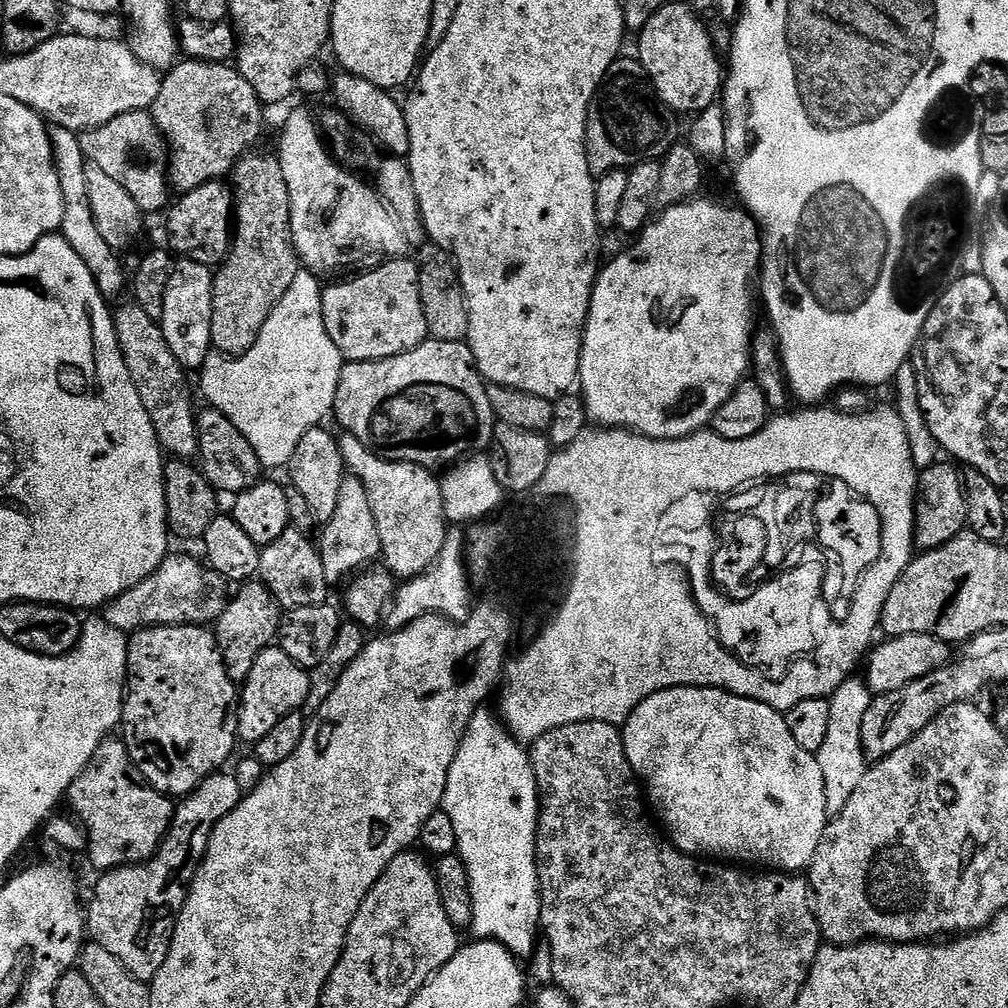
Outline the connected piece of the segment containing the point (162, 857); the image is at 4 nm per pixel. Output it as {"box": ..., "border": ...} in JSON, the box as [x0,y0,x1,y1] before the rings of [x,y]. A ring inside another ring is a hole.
{"box":[86,770,242,982],"border":[[[221,770],[203,780],[189,796],[175,805],[172,825],[156,855],[145,864],[116,868],[99,877],[92,892],[92,905],[86,908],[86,928],[95,943],[106,946],[134,978],[150,982],[162,970],[174,938],[182,906],[192,887],[212,831],[240,805],[242,793],[235,775]]]}

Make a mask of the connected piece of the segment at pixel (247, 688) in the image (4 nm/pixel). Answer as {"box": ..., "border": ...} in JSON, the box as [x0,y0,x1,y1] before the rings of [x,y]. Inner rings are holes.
{"box":[238,646,310,746],"border":[[[269,646],[258,654],[254,662],[254,670],[242,682],[242,691],[238,696],[240,713],[238,714],[239,739],[248,743],[248,746],[256,745],[286,714],[299,712],[304,707],[308,691],[310,690],[310,675],[290,654],[286,654],[279,646]]]}

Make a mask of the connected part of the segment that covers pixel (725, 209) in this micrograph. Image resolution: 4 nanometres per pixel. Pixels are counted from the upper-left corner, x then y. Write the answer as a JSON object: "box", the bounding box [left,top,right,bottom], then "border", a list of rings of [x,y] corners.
{"box":[578,198,764,440],"border":[[[693,198],[693,199],[691,199],[691,200],[689,200],[689,201],[687,201],[687,202],[685,202],[685,203],[682,203],[682,204],[674,204],[674,205],[671,205],[671,206],[668,206],[668,207],[665,207],[665,208],[664,208],[664,209],[663,209],[663,211],[664,211],[664,213],[662,213],[662,214],[661,214],[661,216],[660,216],[660,213],[659,213],[659,215],[657,215],[657,216],[656,216],[656,217],[655,217],[655,219],[653,219],[653,220],[652,220],[652,221],[651,221],[651,222],[649,222],[649,223],[647,223],[647,224],[645,224],[645,226],[644,226],[644,230],[643,230],[643,232],[641,232],[641,233],[639,233],[639,235],[637,235],[637,236],[636,236],[636,237],[635,237],[635,240],[636,240],[636,245],[634,245],[634,246],[633,246],[633,248],[632,248],[632,249],[630,249],[630,250],[629,250],[629,252],[624,252],[624,253],[622,253],[622,254],[621,254],[621,256],[616,256],[616,257],[614,257],[614,258],[613,258],[613,260],[612,260],[612,261],[610,261],[610,262],[609,262],[609,264],[608,264],[608,265],[606,265],[606,266],[605,266],[605,268],[604,268],[604,265],[603,265],[603,267],[601,267],[601,268],[600,268],[600,269],[599,269],[599,272],[598,272],[598,275],[597,275],[597,277],[596,277],[596,284],[595,284],[595,286],[594,286],[594,287],[592,287],[592,301],[591,301],[591,302],[590,302],[590,306],[589,306],[589,307],[588,307],[588,317],[587,317],[587,318],[586,318],[586,322],[585,322],[585,323],[584,323],[584,345],[583,345],[583,346],[582,346],[582,350],[581,350],[581,351],[580,351],[580,375],[579,375],[579,377],[578,377],[578,392],[579,392],[579,395],[580,395],[580,396],[581,396],[581,397],[582,397],[582,399],[583,399],[583,401],[584,401],[584,409],[586,409],[586,410],[587,410],[587,411],[588,411],[588,418],[589,418],[589,421],[591,421],[591,423],[592,423],[592,424],[593,424],[593,425],[596,425],[596,426],[599,426],[599,427],[600,427],[600,428],[601,428],[601,429],[605,429],[605,428],[622,428],[622,429],[625,429],[625,430],[627,430],[627,431],[630,431],[630,432],[639,432],[639,433],[640,433],[640,435],[641,435],[641,436],[649,436],[649,437],[650,437],[650,438],[654,438],[654,439],[655,439],[655,440],[677,440],[677,439],[678,439],[678,438],[682,438],[682,437],[683,437],[683,436],[691,436],[691,435],[692,435],[692,433],[694,433],[694,432],[698,432],[698,431],[701,431],[701,430],[704,430],[704,429],[707,429],[707,428],[708,428],[708,427],[709,427],[709,425],[711,425],[711,423],[712,423],[712,416],[713,416],[713,414],[715,414],[715,413],[716,413],[716,411],[718,411],[718,409],[720,409],[720,407],[721,407],[721,406],[722,406],[722,402],[726,402],[726,398],[730,398],[730,394],[734,394],[734,390],[735,390],[735,389],[736,389],[736,388],[737,388],[737,387],[738,387],[738,385],[740,385],[740,383],[742,383],[742,382],[743,382],[743,381],[744,381],[744,380],[745,380],[745,378],[746,378],[746,377],[747,377],[747,376],[748,376],[748,375],[749,375],[749,372],[750,372],[750,357],[751,357],[751,355],[752,355],[752,342],[753,342],[753,339],[754,339],[754,331],[753,331],[753,332],[752,332],[752,288],[753,288],[753,292],[754,292],[754,285],[755,285],[755,284],[756,284],[756,283],[757,283],[757,280],[758,280],[758,273],[759,273],[759,271],[760,271],[760,269],[761,269],[761,267],[762,267],[762,257],[763,257],[763,254],[764,254],[764,242],[763,242],[763,239],[762,239],[762,229],[761,229],[761,227],[760,227],[760,225],[759,225],[759,224],[757,224],[757,223],[756,223],[756,219],[755,219],[755,217],[753,217],[753,216],[752,216],[752,213],[751,213],[751,212],[749,212],[749,211],[747,211],[747,210],[745,210],[745,209],[744,209],[744,208],[743,208],[743,207],[740,207],[740,206],[737,206],[737,208],[735,208],[735,206],[734,206],[734,205],[732,205],[732,204],[723,204],[723,202],[722,202],[722,201],[720,201],[720,200],[700,200],[700,199],[701,199],[701,198]]]}

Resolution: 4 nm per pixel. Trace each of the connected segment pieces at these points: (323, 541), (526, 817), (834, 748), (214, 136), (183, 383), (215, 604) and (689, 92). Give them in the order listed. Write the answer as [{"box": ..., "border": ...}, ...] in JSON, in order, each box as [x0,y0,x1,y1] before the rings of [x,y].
[{"box":[318,475,381,586],"border":[[[345,475],[342,491],[338,493],[338,507],[334,509],[334,518],[327,520],[323,528],[324,533],[321,534],[320,540],[318,539],[318,547],[329,585],[336,586],[340,583],[343,585],[365,571],[373,562],[381,559],[378,522],[374,520],[370,494],[366,492],[364,483],[356,476]]]},{"box":[442,706,540,958],"border":[[[481,706],[476,709],[476,713],[473,714],[472,720],[468,723],[468,729],[464,731],[464,737],[462,738],[462,742],[458,746],[458,754],[454,758],[454,762],[450,766],[450,770],[448,771],[448,777],[446,778],[446,790],[444,791],[444,803],[442,805],[442,810],[446,814],[450,814],[450,822],[454,822],[454,832],[456,834],[456,852],[460,857],[460,861],[466,866],[466,872],[468,874],[468,888],[472,891],[472,914],[470,917],[470,925],[472,924],[472,928],[477,933],[475,934],[481,940],[495,940],[496,943],[501,944],[503,948],[508,949],[509,952],[512,953],[513,956],[517,958],[525,958],[524,956],[528,956],[532,951],[536,948],[536,932],[538,936],[538,929],[540,928],[540,875],[538,874],[538,870],[536,869],[536,831],[538,830],[538,826],[540,825],[540,791],[536,788],[536,775],[534,774],[534,770],[532,769],[532,757],[530,755],[529,749],[525,747],[521,741],[517,740],[515,736],[512,735],[508,730],[507,724],[504,723],[503,719],[495,711],[492,712],[488,709],[488,706]]]},{"box":[815,679,874,818],"border":[[[856,679],[844,680],[842,686],[838,686],[838,690],[828,700],[830,726],[826,733],[826,742],[822,742],[822,750],[815,753],[822,770],[822,782],[826,786],[826,810],[832,818],[843,810],[846,802],[850,802],[850,794],[858,790],[858,782],[862,782],[864,773],[870,767],[870,761],[862,746],[862,718],[866,710],[870,710],[874,694],[863,679]]]},{"box":[150,58,265,194],"border":[[[184,58],[161,79],[160,93],[150,111],[168,146],[171,187],[183,194],[211,180],[227,177],[236,163],[249,155],[251,148],[248,147],[260,136],[265,109],[254,94],[254,86],[250,86],[231,63],[215,64]]]},{"box":[114,302,200,461],"border":[[[135,302],[124,304],[114,312],[116,333],[122,350],[122,358],[130,370],[130,378],[154,422],[156,437],[165,453],[181,460],[191,461],[200,450],[200,435],[196,432],[197,409],[192,409],[192,388],[188,385],[186,369],[170,354],[164,332],[159,323],[150,318],[142,306]]]},{"box":[103,556,230,634],"border":[[[165,556],[154,574],[150,574],[138,586],[126,590],[109,604],[103,605],[104,620],[125,634],[139,632],[141,628],[171,624],[211,625],[220,619],[228,606],[230,596],[229,593],[224,593],[224,577],[213,572],[201,561],[200,564],[192,556]]]},{"box":[638,2,722,114],"border":[[[670,2],[646,22],[638,34],[640,53],[638,59],[646,70],[652,87],[677,114],[695,114],[717,103],[722,92],[722,64],[716,57],[712,36],[704,29],[705,21],[697,16],[687,3]]]}]

